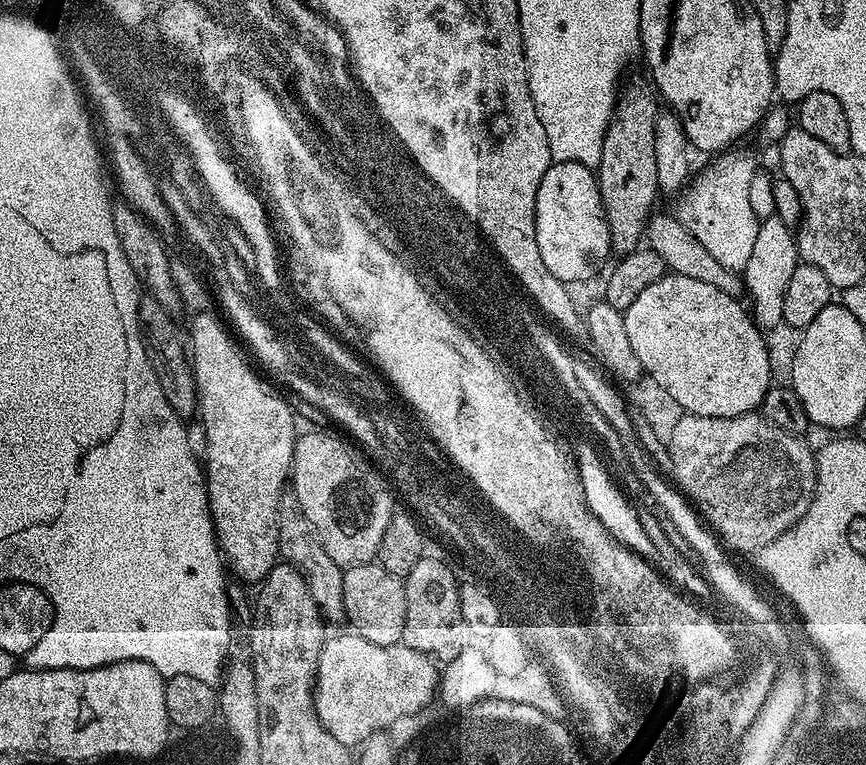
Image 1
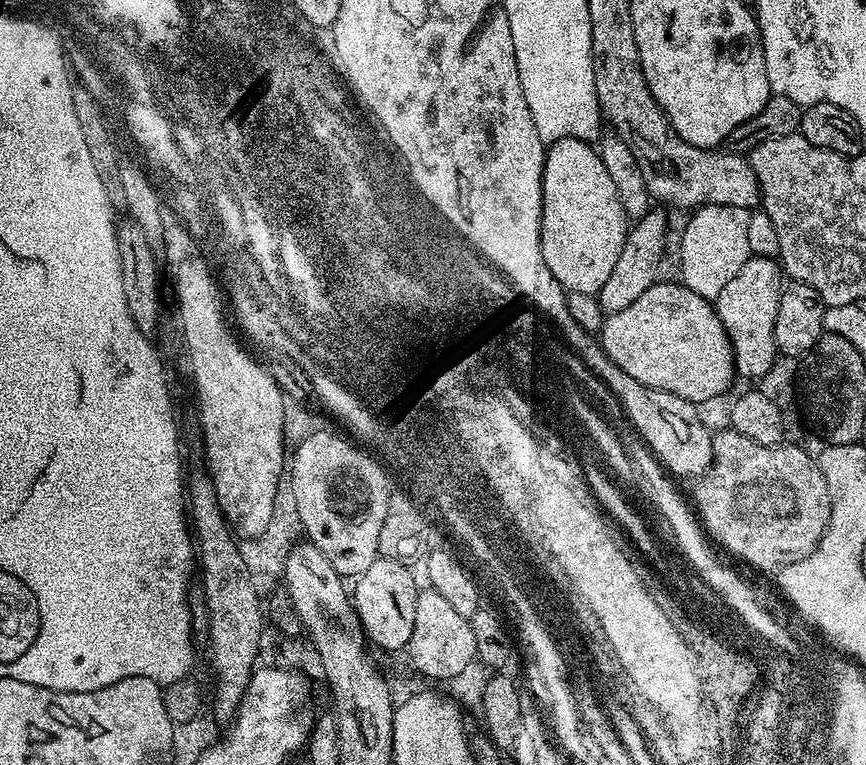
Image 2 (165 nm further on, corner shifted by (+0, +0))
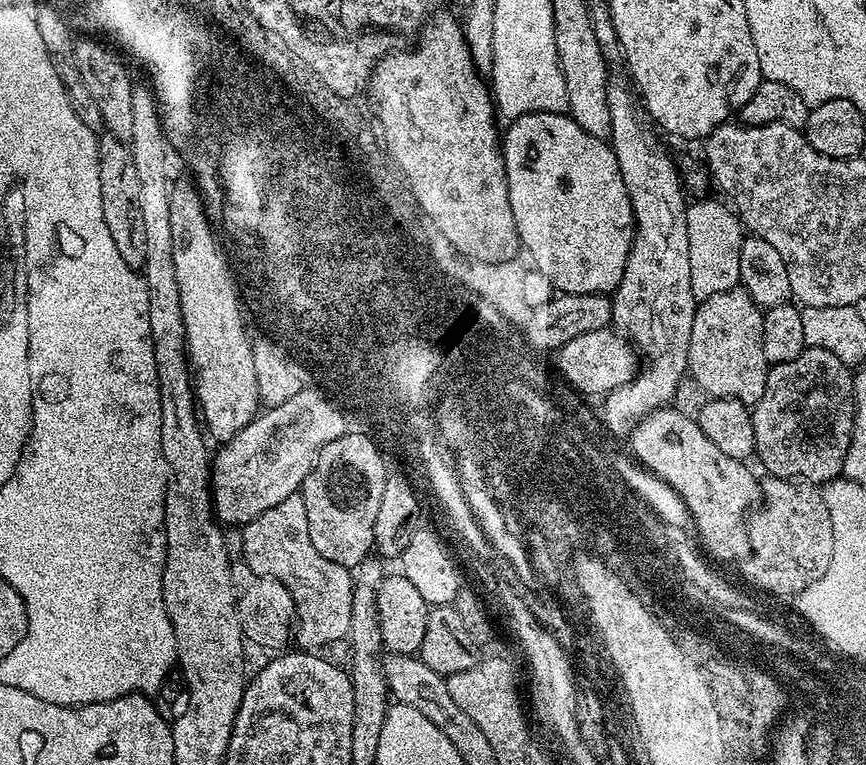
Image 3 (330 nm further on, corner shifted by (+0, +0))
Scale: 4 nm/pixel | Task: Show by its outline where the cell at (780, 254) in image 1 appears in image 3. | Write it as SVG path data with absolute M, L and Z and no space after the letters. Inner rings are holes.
M743 286L714 294L699 301L694 314L694 326L690 330L688 372L696 384L709 397L725 396L754 406L762 398L766 386L769 363L762 354L762 330L764 312L752 293Z

